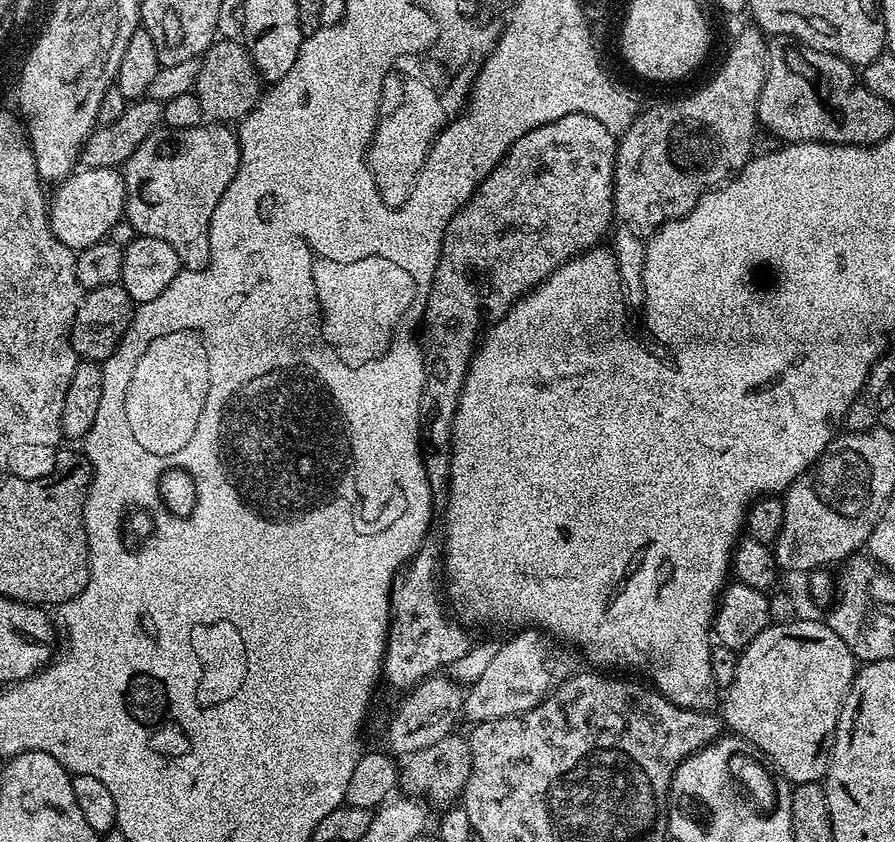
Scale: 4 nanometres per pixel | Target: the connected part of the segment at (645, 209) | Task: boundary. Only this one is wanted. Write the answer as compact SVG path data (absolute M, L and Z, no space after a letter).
M755 26L736 36L728 48L720 69L705 88L693 96L660 104L657 108L645 107L636 120L619 137L614 166L614 236L616 232L616 267L623 291L629 301L639 301L644 295L644 283L640 275L644 269L644 249L648 240L663 224L680 220L690 214L705 192L725 183L736 175L752 156L751 142L758 133L758 98L762 94L764 79L768 73L770 44L765 33Z

